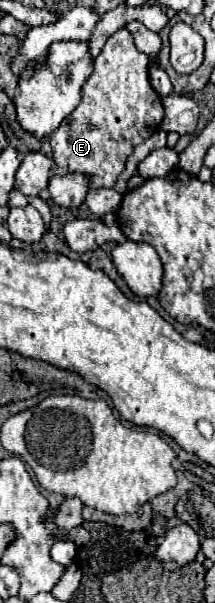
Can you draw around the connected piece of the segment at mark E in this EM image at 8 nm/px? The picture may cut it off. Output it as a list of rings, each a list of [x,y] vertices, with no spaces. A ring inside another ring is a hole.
[[[119,29],[107,39],[95,59],[91,77],[81,89],[81,103],[51,133],[53,159],[57,163],[55,175],[73,171],[87,173],[91,175],[91,189],[115,185],[133,147],[151,137],[163,119],[161,97],[151,87],[147,75],[149,61],[151,59],[133,45],[133,37],[127,29]]]

